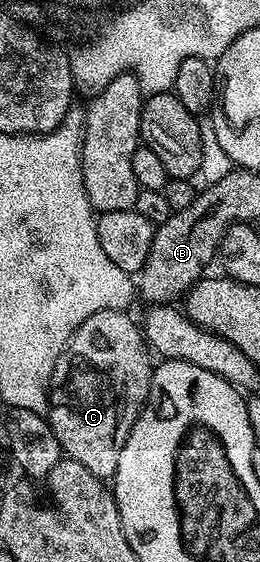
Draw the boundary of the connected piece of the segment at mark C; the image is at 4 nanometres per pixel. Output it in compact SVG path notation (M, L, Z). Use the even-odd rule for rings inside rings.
M102 311L93 313L72 334L65 351L68 356L72 355L79 363L92 367L95 372L91 379L67 379L71 367L66 358L56 361L51 374L51 386L47 401L46 419L51 423L53 433L56 434L60 443L62 454L66 458L77 461L89 469L98 479L107 481L114 476L117 469L117 461L121 461L121 449L137 421L137 417L147 404L147 394L151 388L151 372L153 370L152 352L147 346L147 340L138 322L130 319L127 311Z

